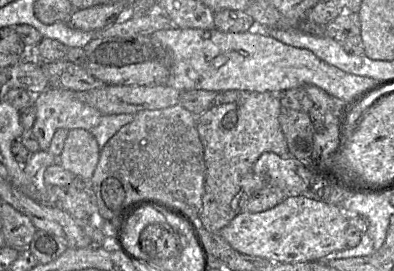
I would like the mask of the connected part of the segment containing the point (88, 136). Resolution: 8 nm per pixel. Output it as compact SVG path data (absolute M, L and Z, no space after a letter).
M75 128L68 131L57 162L73 175L90 182L99 154L100 148L93 134L88 130Z

